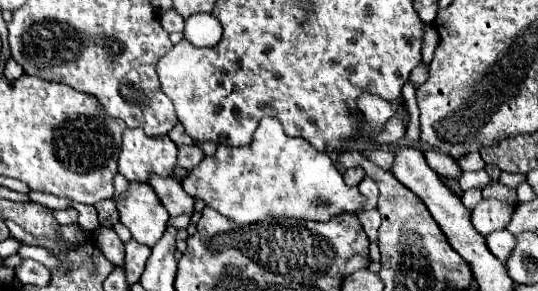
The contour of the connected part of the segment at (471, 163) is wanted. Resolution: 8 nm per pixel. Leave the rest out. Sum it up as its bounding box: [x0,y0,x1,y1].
[457,154,485,170]

